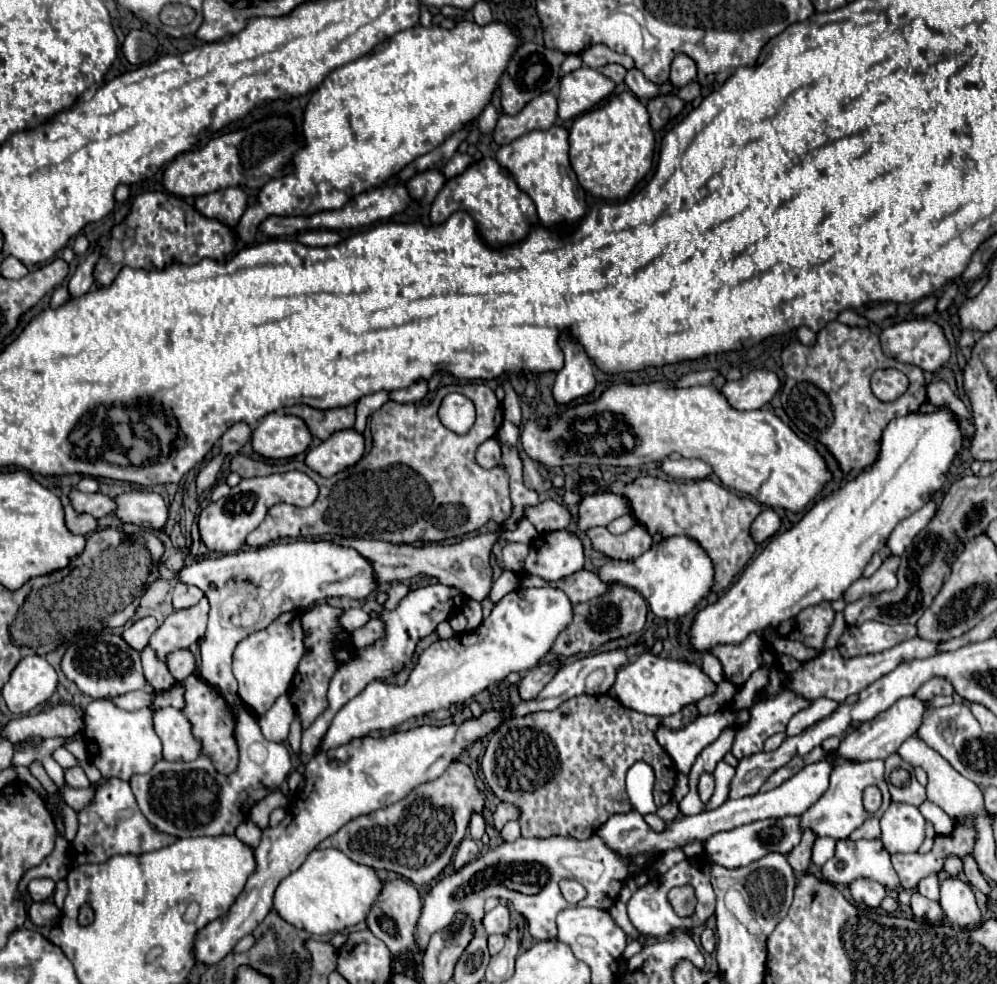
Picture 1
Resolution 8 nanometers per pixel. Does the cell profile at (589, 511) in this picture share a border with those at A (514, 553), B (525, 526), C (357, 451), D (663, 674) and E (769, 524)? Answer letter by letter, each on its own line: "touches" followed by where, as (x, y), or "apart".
A: apart
B: apart
C: apart
D: apart
E: apart

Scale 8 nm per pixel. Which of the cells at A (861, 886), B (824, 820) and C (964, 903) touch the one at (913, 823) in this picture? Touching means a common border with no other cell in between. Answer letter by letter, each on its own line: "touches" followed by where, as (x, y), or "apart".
A: apart
B: touches (885, 811)
C: apart

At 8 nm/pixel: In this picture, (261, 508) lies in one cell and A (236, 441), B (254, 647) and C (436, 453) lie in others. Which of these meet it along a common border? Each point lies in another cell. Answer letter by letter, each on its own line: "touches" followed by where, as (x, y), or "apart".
A: apart
B: apart
C: touches (284, 502)

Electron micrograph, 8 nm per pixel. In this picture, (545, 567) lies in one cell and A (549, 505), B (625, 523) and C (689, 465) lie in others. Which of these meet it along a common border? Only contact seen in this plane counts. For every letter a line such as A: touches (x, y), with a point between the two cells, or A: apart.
A: touches (552, 530)
B: apart
C: apart

